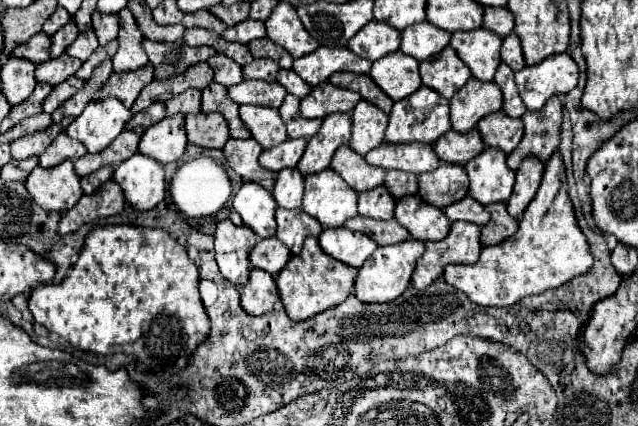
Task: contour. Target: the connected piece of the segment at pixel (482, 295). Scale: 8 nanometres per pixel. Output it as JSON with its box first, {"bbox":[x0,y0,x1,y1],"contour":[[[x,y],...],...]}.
{"bbox":[443,151,593,307],"contour":[[[559,151],[545,163],[543,181],[533,201],[519,217],[519,229],[515,235],[499,245],[483,247],[481,257],[473,265],[449,265],[443,271],[443,279],[463,291],[473,303],[483,307],[509,307],[527,295],[539,295],[547,289],[561,287],[577,275],[583,275],[593,265],[589,245],[573,213],[573,205],[567,195],[565,167]]]}

